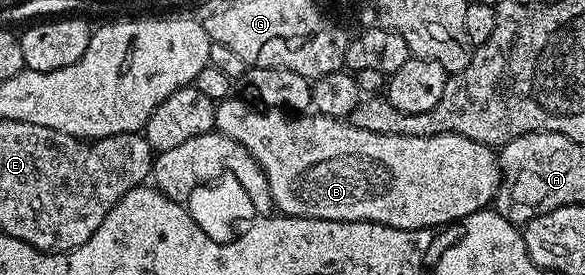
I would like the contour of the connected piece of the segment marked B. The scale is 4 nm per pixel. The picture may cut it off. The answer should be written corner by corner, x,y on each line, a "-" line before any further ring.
228,96
216,105
215,130
236,138
259,161
269,184
271,205
280,215
342,222
376,222
402,230
430,230
447,226
450,222
459,222
473,212
488,209
495,201
500,182
496,151
477,140
471,140
469,136
397,136
365,132
365,128
352,126
347,120
288,116
263,108
247,110
248,103
240,98

